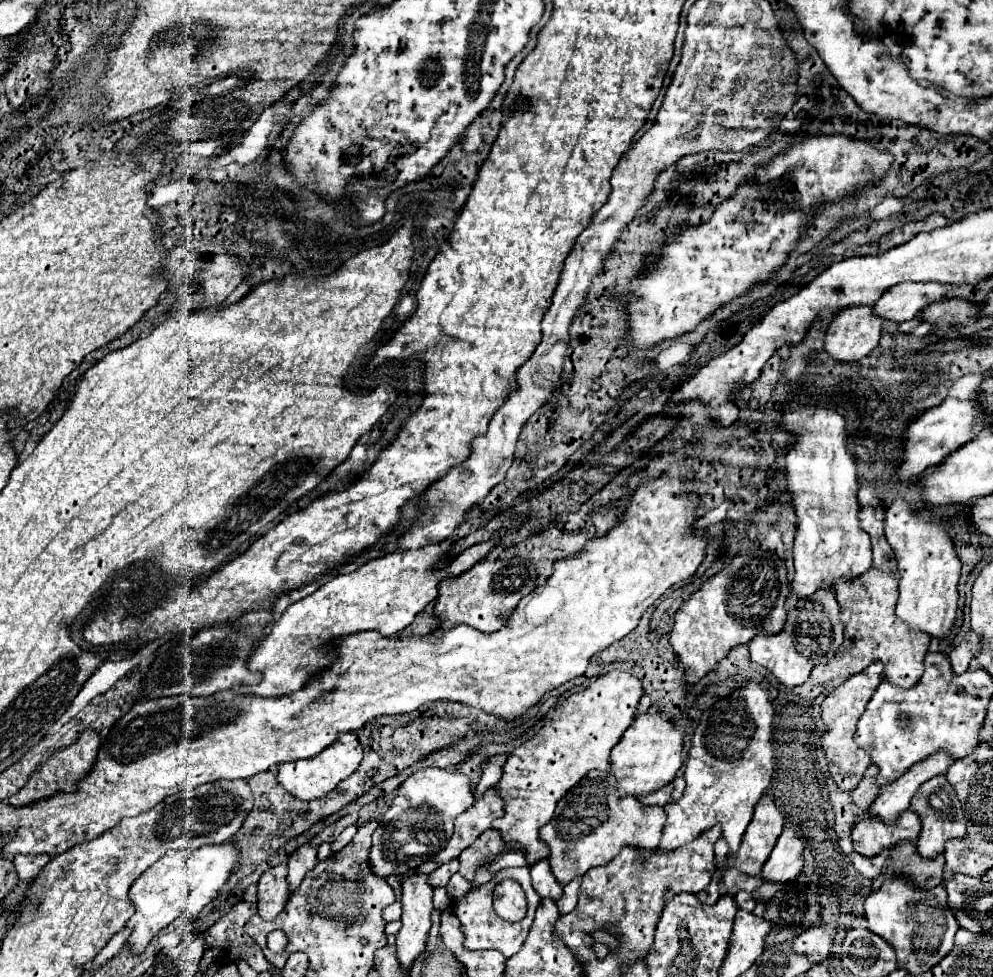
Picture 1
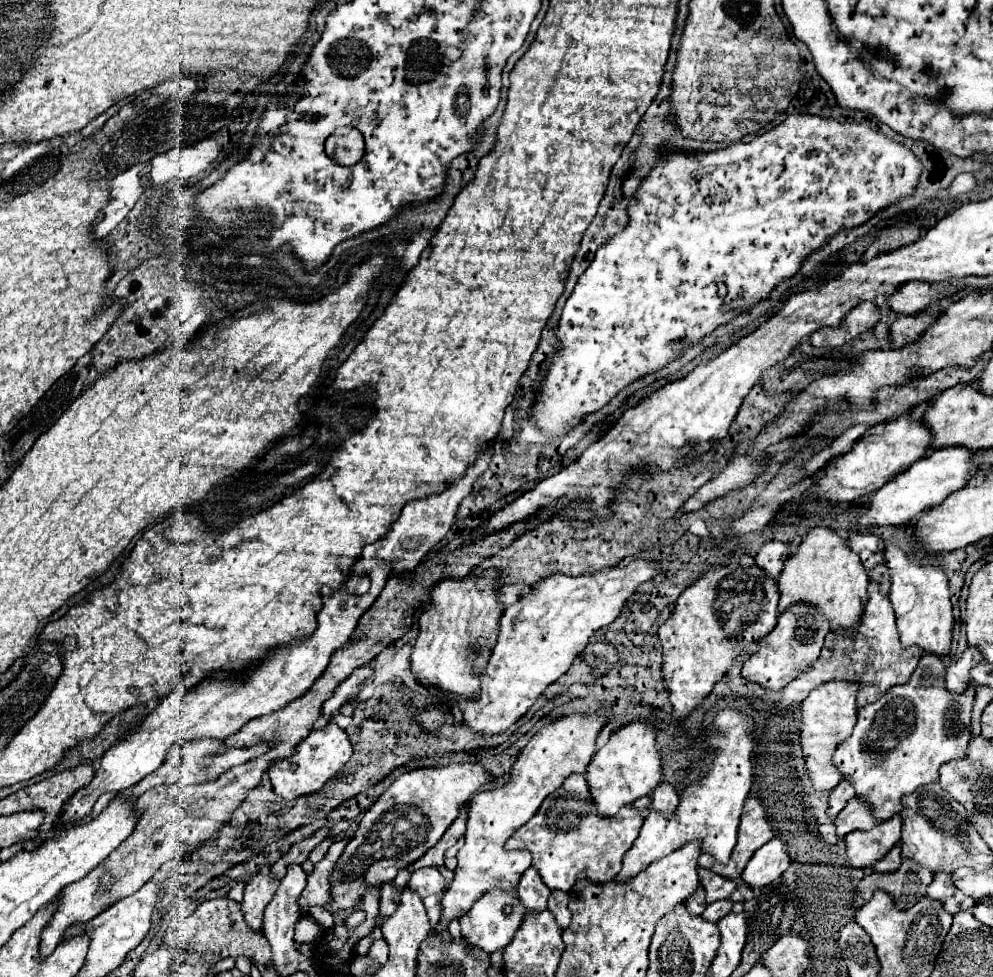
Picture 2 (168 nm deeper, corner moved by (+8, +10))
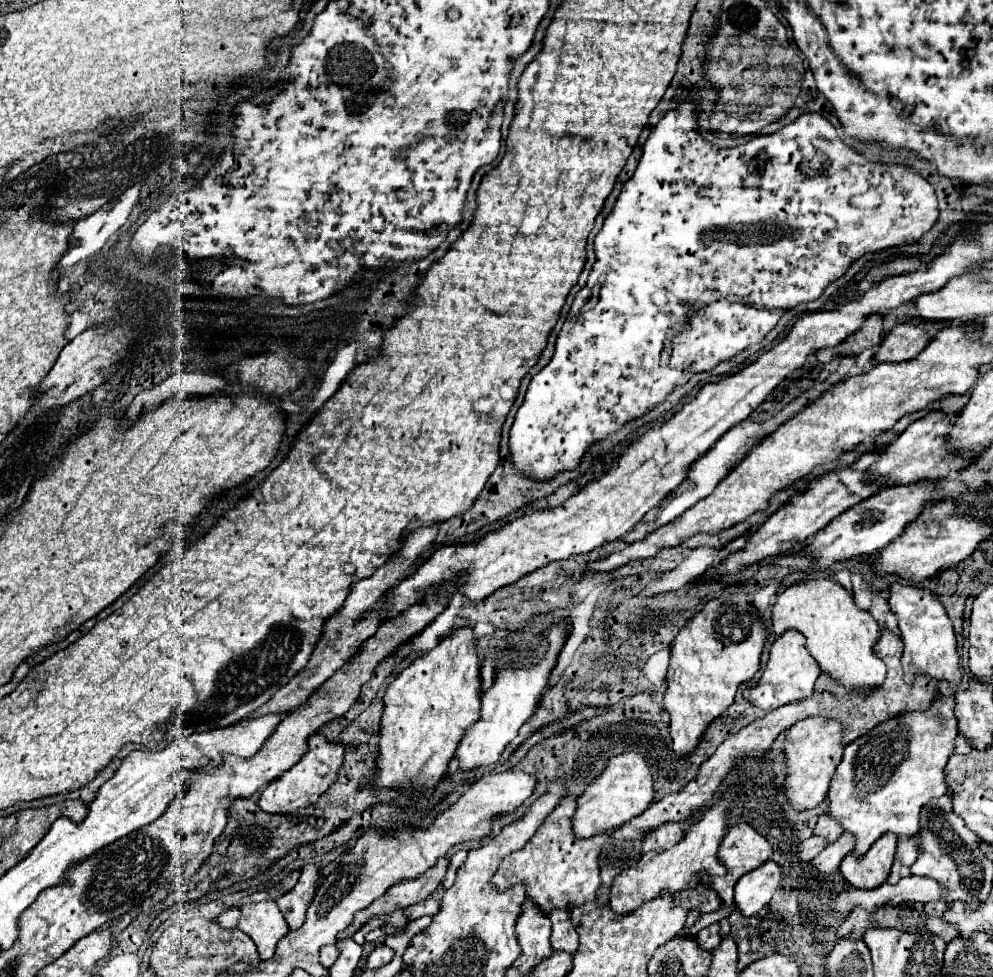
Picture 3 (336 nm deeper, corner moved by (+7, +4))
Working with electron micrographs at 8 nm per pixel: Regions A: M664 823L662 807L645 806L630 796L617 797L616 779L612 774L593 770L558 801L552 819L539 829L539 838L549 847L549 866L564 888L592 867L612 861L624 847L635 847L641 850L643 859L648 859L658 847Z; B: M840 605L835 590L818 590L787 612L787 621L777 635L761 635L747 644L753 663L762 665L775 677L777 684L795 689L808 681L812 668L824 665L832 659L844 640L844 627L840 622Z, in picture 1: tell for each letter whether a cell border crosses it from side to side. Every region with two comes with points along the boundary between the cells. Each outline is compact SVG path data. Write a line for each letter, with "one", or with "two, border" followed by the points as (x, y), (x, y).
A: one
B: one

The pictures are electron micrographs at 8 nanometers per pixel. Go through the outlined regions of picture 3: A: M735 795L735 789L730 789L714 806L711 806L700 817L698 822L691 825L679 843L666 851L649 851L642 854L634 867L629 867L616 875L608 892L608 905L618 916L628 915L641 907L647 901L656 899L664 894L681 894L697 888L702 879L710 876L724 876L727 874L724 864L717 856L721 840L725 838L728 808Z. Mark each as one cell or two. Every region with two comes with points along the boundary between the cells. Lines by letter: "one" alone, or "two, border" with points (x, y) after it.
A: one

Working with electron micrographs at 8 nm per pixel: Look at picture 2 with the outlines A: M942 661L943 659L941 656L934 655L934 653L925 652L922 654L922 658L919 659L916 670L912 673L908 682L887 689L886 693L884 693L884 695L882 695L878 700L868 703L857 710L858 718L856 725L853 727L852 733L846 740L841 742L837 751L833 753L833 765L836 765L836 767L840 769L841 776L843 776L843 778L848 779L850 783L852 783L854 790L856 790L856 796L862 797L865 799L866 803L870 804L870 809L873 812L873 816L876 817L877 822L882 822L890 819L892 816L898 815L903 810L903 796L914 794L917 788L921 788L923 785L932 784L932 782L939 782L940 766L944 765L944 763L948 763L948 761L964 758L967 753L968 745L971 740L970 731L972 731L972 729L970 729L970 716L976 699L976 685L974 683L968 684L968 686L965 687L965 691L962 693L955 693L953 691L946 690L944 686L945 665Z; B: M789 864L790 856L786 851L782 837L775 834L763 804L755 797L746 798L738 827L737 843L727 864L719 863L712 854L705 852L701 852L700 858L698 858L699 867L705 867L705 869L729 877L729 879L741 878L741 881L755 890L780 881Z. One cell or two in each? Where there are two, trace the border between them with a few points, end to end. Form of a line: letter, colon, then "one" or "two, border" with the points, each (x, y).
A: one
B: two, border (776, 835), (761, 845), (751, 855), (740, 873), (741, 877)

